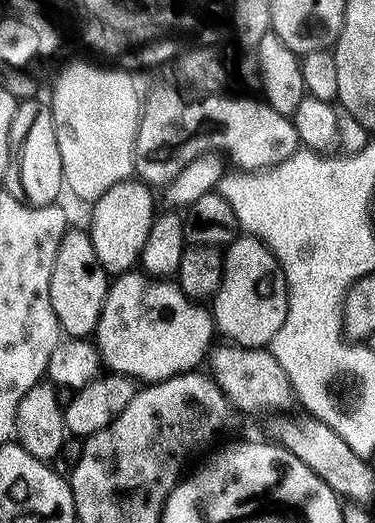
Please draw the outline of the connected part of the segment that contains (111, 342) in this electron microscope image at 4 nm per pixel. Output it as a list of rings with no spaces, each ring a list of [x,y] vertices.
[[[129,270],[119,273],[109,283],[96,323],[94,343],[100,363],[107,371],[149,385],[199,369],[210,355],[212,336],[212,313],[203,303],[188,299],[171,279]]]

